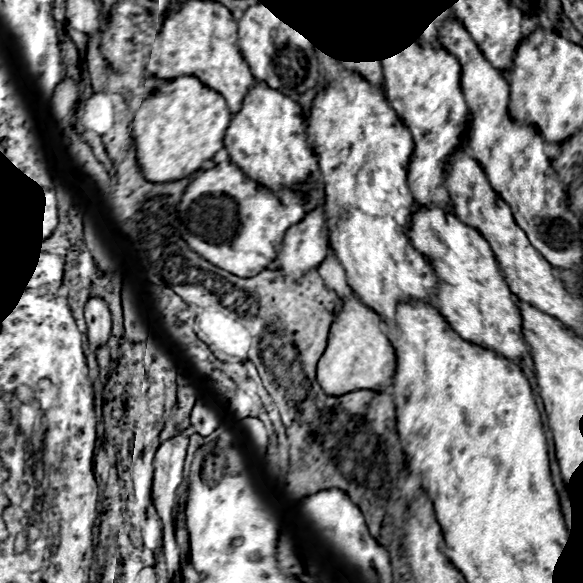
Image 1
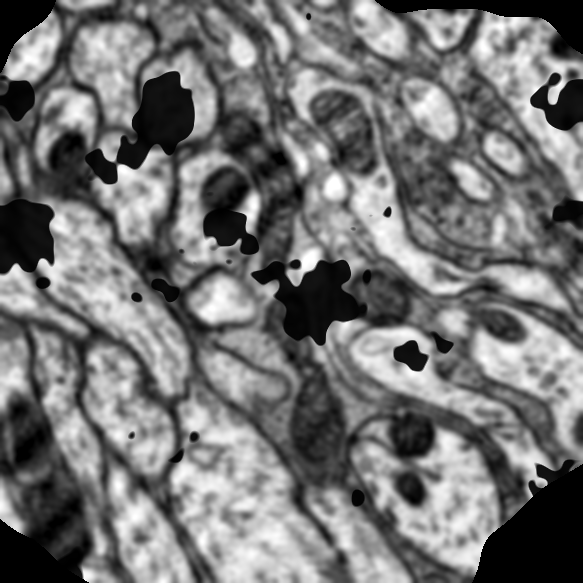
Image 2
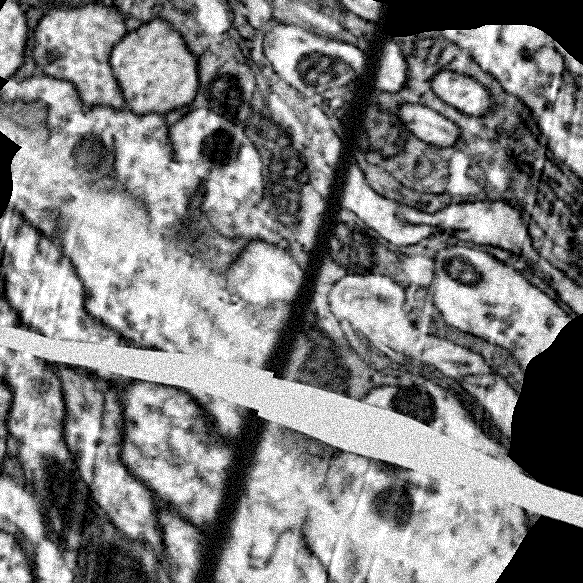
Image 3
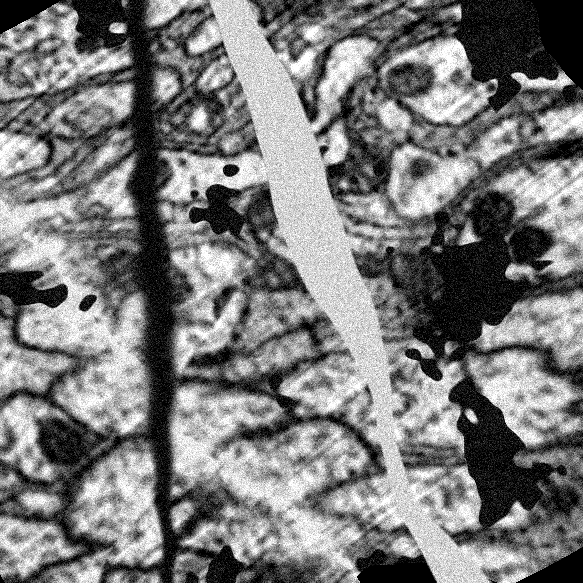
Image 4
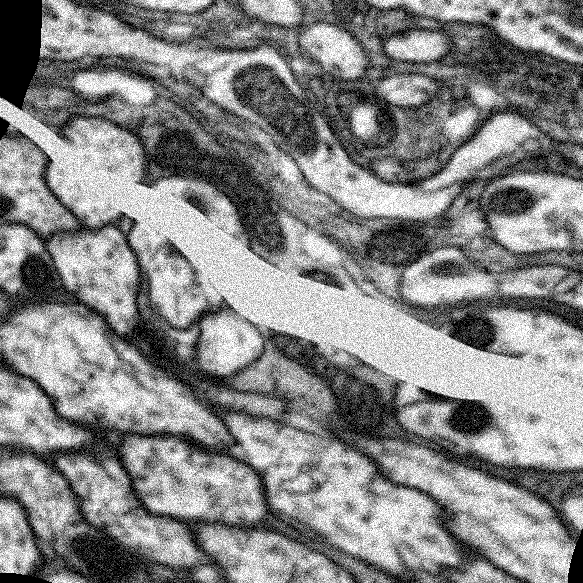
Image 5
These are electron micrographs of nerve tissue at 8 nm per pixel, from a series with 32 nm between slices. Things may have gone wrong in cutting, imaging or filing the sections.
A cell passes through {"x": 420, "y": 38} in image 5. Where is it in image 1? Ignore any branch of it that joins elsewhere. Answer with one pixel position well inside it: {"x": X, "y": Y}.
{"x": 97, "y": 316}

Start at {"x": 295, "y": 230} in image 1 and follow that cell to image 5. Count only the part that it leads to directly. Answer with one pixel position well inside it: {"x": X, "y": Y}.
{"x": 226, "y": 342}

